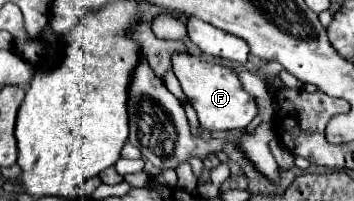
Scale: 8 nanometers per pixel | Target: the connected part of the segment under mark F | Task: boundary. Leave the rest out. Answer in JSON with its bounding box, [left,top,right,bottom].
[171,51,259,131]

